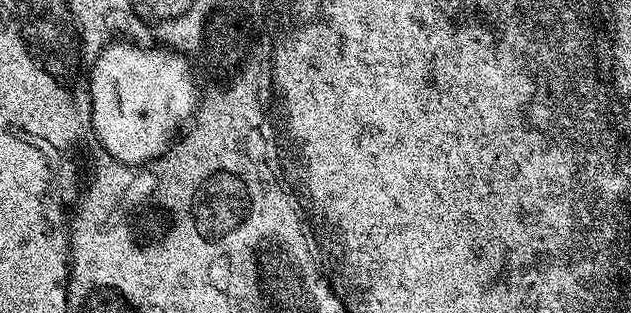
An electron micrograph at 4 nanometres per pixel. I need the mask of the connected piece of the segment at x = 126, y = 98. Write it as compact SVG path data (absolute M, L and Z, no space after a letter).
M110 48L88 86L88 113L98 140L112 158L131 166L149 165L163 155L191 123L199 103L200 89L191 86L186 64L166 52Z

